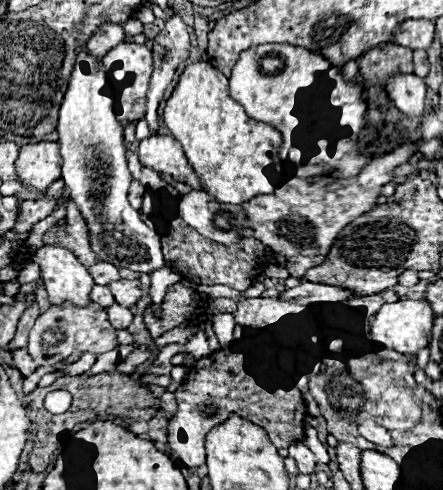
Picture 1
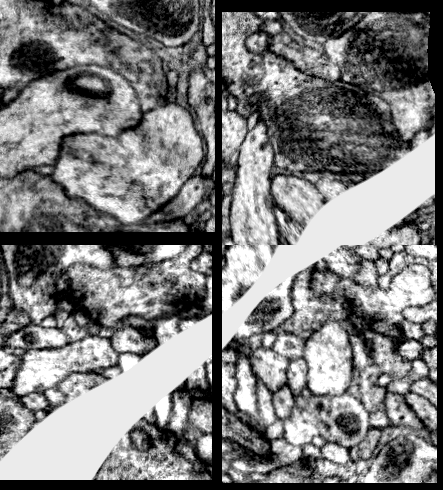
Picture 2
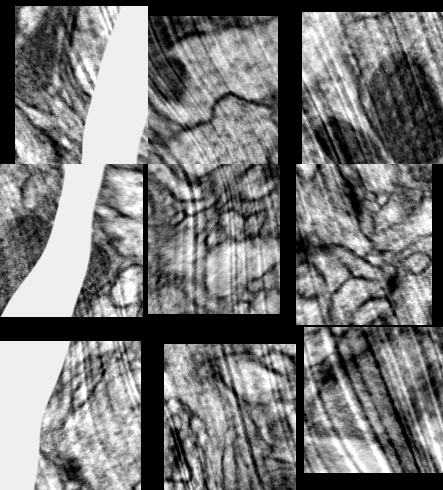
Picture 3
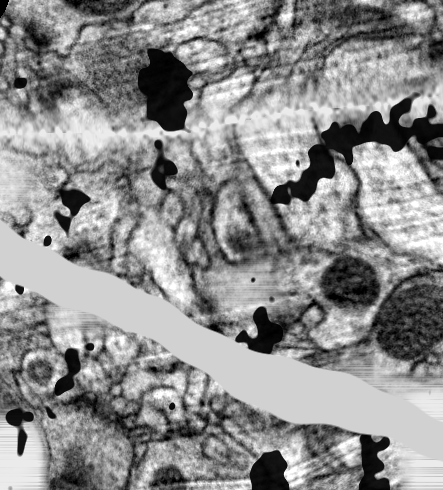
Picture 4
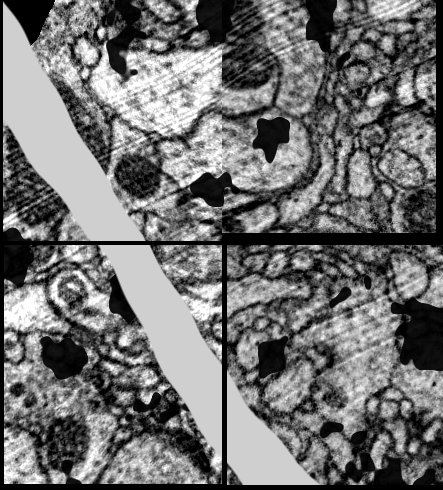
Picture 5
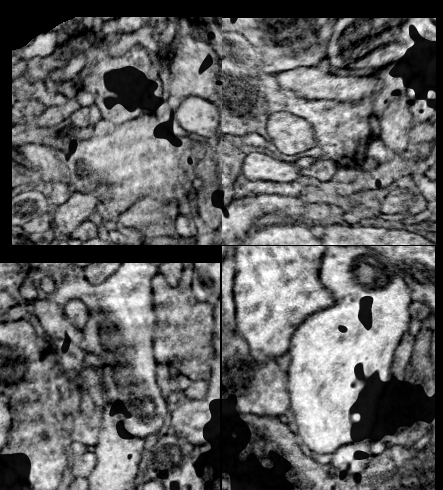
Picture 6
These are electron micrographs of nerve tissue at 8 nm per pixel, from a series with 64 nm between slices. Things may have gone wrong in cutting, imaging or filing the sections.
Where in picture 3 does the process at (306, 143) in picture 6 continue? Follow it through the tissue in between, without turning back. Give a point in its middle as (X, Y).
(42, 185)

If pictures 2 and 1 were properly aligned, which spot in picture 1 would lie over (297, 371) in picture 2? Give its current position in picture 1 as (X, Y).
(100, 295)

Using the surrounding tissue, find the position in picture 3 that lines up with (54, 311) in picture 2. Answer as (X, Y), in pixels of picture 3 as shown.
(370, 189)

